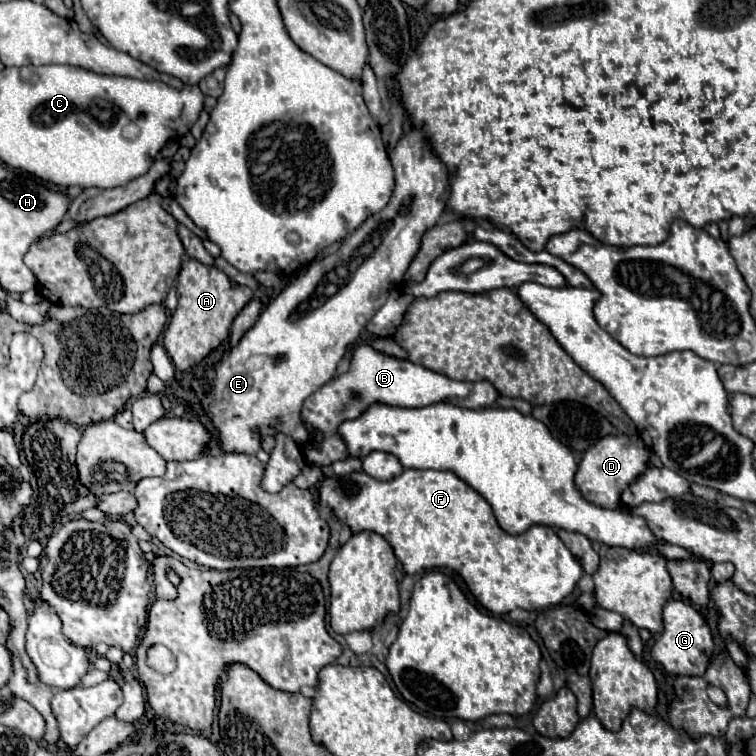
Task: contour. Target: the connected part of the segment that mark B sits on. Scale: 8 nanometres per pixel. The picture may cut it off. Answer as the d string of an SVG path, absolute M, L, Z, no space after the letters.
M363 344L355 350L351 368L347 374L341 374L337 380L327 382L323 388L313 392L301 410L301 420L309 432L321 432L321 434L331 434L323 436L321 444L309 444L303 452L309 464L331 464L335 460L343 460L349 456L347 446L343 440L337 436L337 426L343 420L353 420L357 418L369 404L373 402L383 402L389 406L407 406L407 408L419 408L419 406L429 406L435 402L451 402L455 406L463 408L491 408L495 406L495 400L499 398L499 392L495 386L487 380L481 382L457 382L451 380L443 374L431 372L419 364L413 364L409 360L397 360L391 356L385 356L381 352L375 352L371 346Z

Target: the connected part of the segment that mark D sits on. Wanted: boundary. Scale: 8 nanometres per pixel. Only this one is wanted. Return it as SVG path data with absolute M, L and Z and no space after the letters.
M605 436L585 452L575 474L575 484L589 502L603 508L617 508L619 496L625 490L625 486L649 468L649 454L649 448L639 436Z

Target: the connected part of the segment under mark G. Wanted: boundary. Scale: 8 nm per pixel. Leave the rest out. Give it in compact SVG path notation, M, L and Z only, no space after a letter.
M669 600L663 606L663 624L665 630L651 646L653 660L659 662L669 674L675 676L703 676L709 666L711 654L715 650L711 628L703 620L703 616L683 600Z

